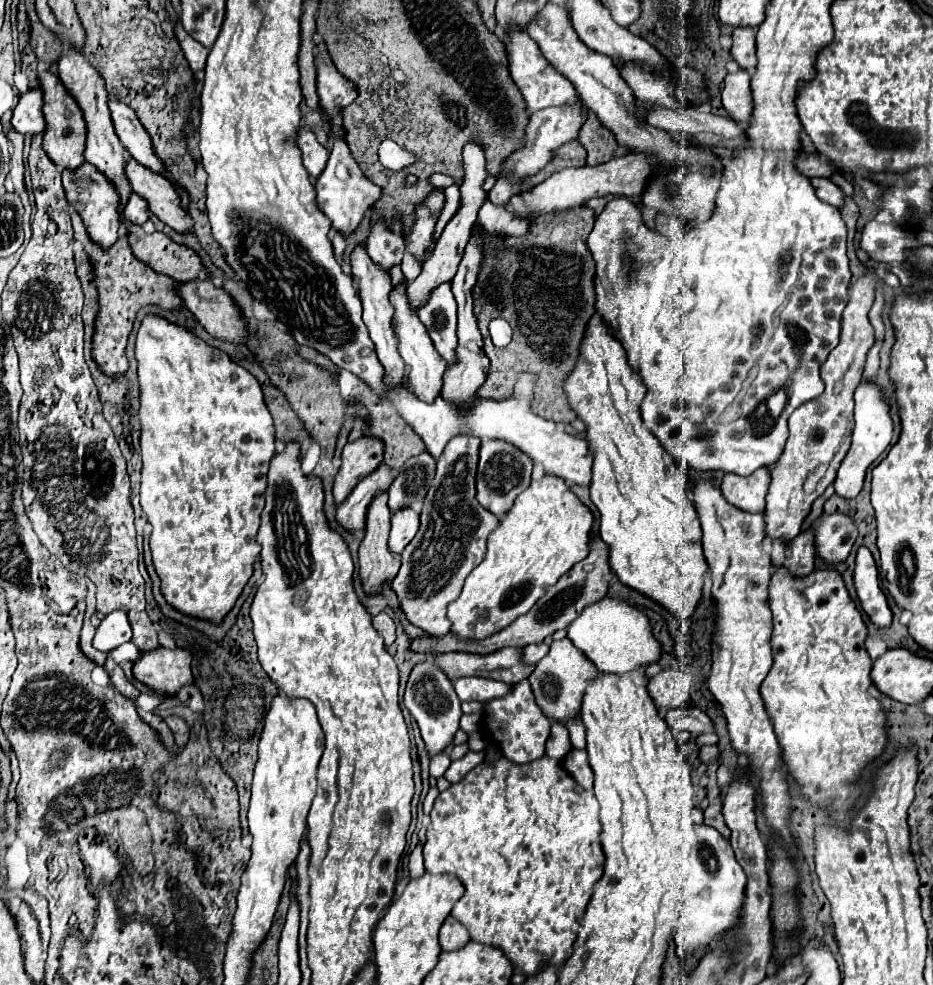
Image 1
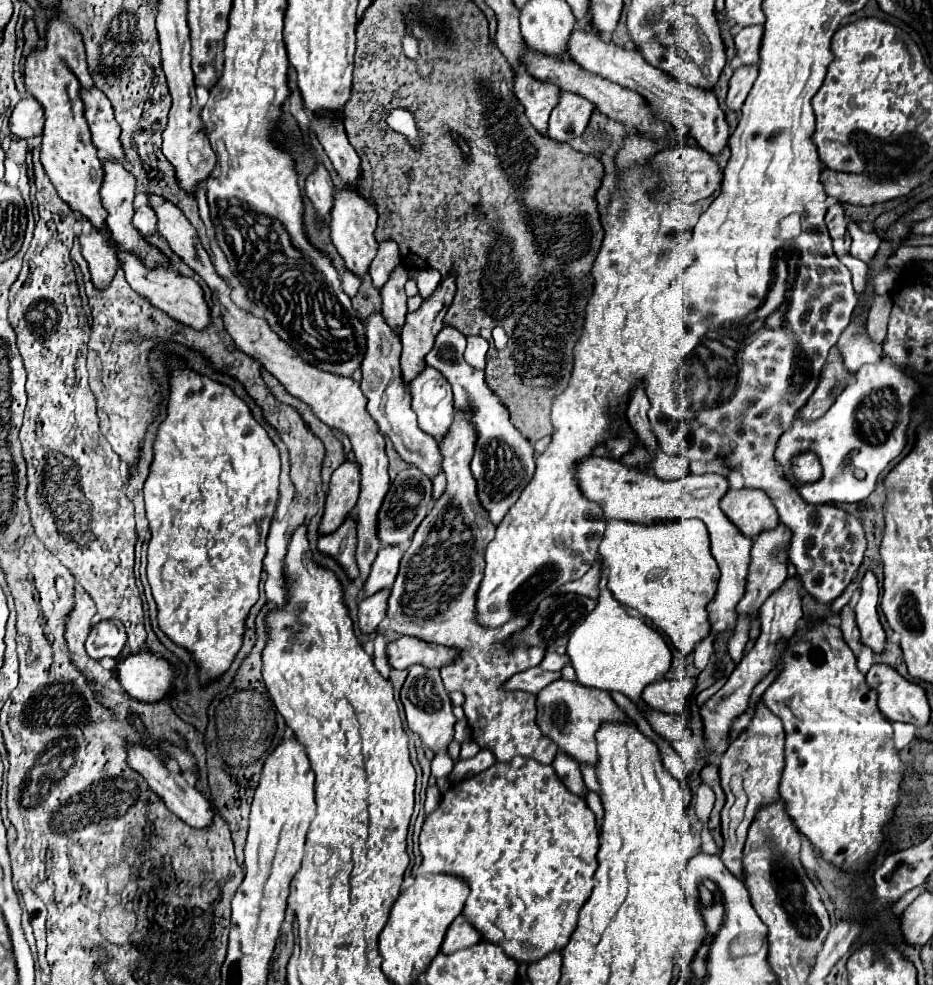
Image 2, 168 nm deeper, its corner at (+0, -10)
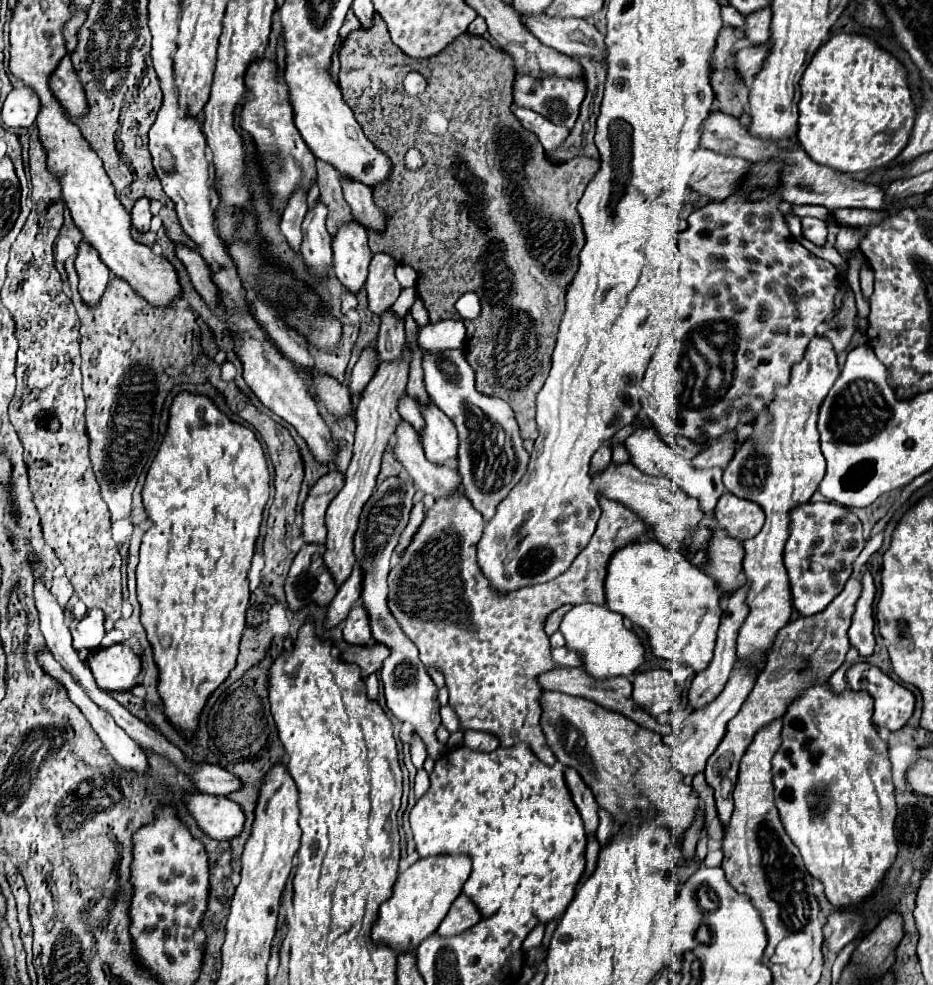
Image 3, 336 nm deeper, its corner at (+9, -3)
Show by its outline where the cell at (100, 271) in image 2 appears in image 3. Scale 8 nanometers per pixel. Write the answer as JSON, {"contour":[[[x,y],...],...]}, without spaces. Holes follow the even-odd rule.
{"contour":[[[79,243],[79,253],[75,259],[75,269],[79,273],[79,293],[87,305],[95,305],[109,281],[109,269],[101,261],[99,253],[87,243]]]}

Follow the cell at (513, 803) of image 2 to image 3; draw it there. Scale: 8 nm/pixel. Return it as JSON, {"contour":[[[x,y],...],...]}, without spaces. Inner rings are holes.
{"contour":[[[519,743],[519,745],[513,745],[513,747],[499,747],[491,753],[477,753],[477,751],[471,751],[467,747],[461,747],[457,751],[447,751],[443,755],[443,759],[439,759],[435,763],[435,769],[431,773],[431,787],[429,791],[415,803],[415,807],[411,809],[409,813],[409,823],[411,823],[411,831],[413,831],[413,839],[415,839],[415,845],[417,845],[417,853],[419,857],[433,857],[433,855],[453,855],[453,853],[463,853],[463,855],[469,855],[471,861],[473,861],[473,871],[469,875],[469,879],[465,881],[463,885],[463,893],[475,903],[475,907],[479,909],[481,917],[491,917],[495,915],[495,911],[499,907],[507,907],[511,909],[511,913],[517,913],[517,915],[524,915],[523,917],[531,917],[535,915],[539,919],[539,923],[547,925],[555,919],[559,919],[567,905],[571,903],[571,899],[575,897],[575,891],[581,883],[581,877],[585,873],[585,845],[587,845],[587,835],[585,835],[585,825],[583,825],[583,819],[571,799],[571,793],[565,785],[565,777],[563,777],[563,763],[555,763],[555,765],[545,765],[543,761],[539,761],[533,751],[525,745],[525,743]]]}

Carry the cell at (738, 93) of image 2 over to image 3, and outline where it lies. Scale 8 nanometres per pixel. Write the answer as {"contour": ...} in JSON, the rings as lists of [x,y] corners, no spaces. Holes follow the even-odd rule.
{"contour":[[[755,45],[755,47],[745,47],[735,53],[735,69],[741,77],[751,77],[761,69],[763,59],[769,53],[769,45]]]}

